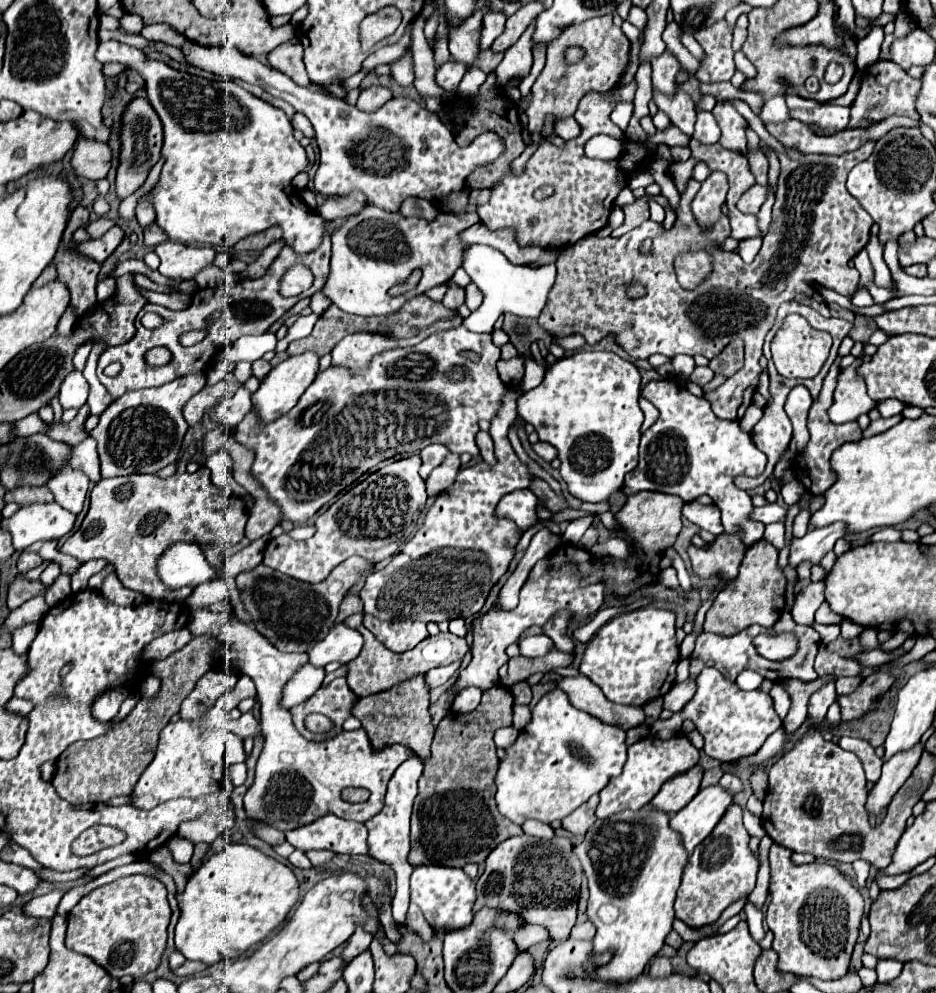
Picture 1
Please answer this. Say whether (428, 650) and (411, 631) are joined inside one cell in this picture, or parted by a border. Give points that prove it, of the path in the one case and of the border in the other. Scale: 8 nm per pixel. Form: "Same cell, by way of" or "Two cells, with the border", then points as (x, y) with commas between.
Two cells, with the border (363, 625), (384, 646), (399, 653), (415, 648), (429, 635)

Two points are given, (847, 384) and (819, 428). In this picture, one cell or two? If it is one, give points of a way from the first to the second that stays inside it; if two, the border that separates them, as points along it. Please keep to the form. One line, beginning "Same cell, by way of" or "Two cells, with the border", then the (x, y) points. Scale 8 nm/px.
Two cells, with the border (843, 369), (838, 378), (838, 385), (833, 395), (832, 405), (827, 409), (827, 415), (834, 424), (858, 421)

